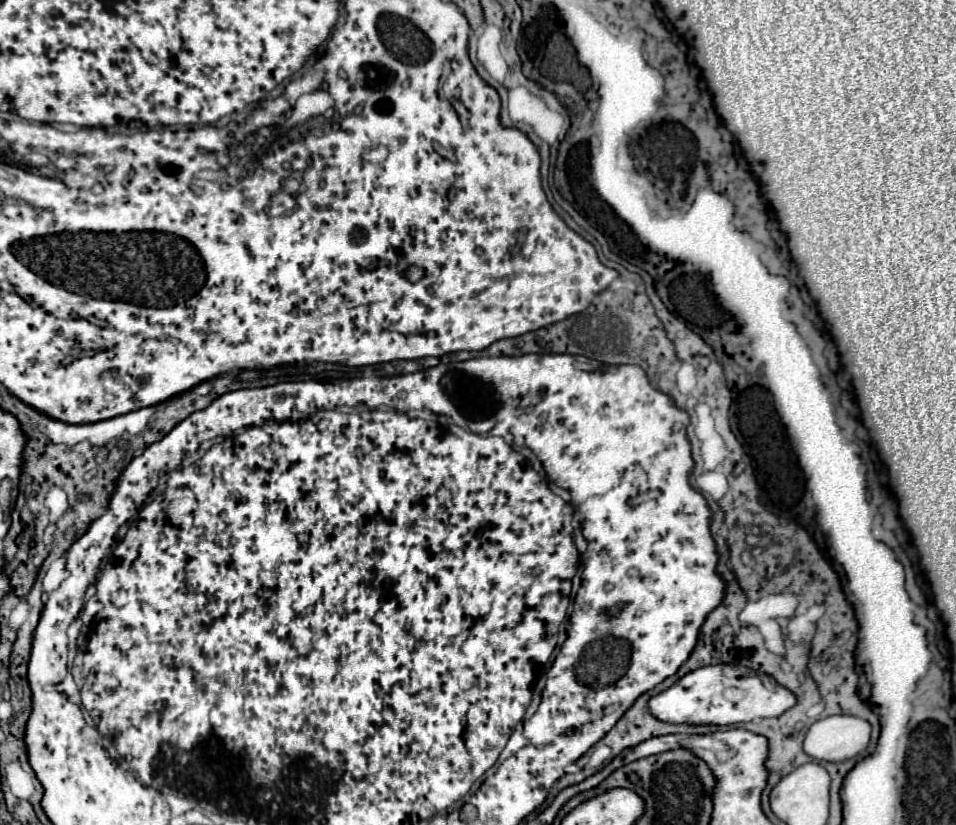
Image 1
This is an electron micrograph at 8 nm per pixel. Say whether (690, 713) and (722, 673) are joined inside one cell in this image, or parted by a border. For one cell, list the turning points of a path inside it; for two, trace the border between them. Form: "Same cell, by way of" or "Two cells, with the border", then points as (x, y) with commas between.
Same cell, by way of (687, 703)

